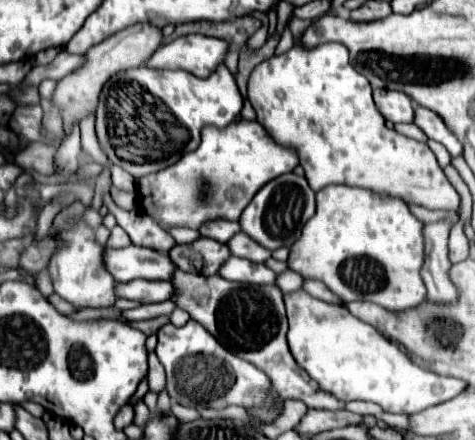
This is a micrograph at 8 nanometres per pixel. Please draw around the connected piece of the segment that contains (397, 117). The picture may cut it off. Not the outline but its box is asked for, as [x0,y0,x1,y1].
[373,90,415,124]

